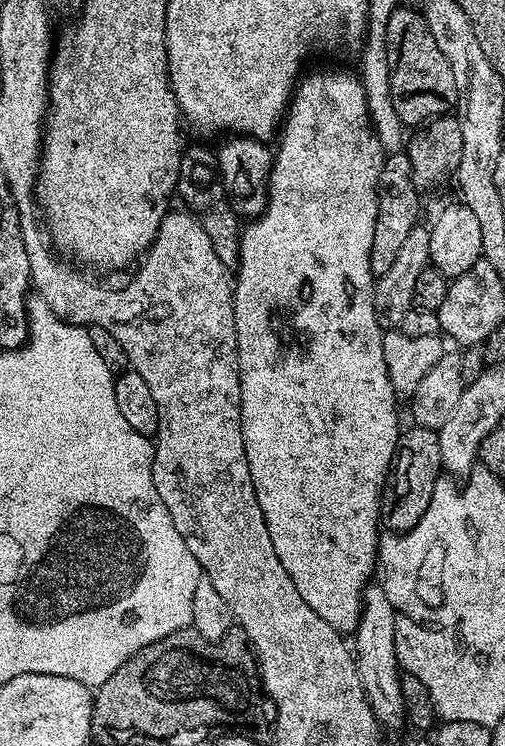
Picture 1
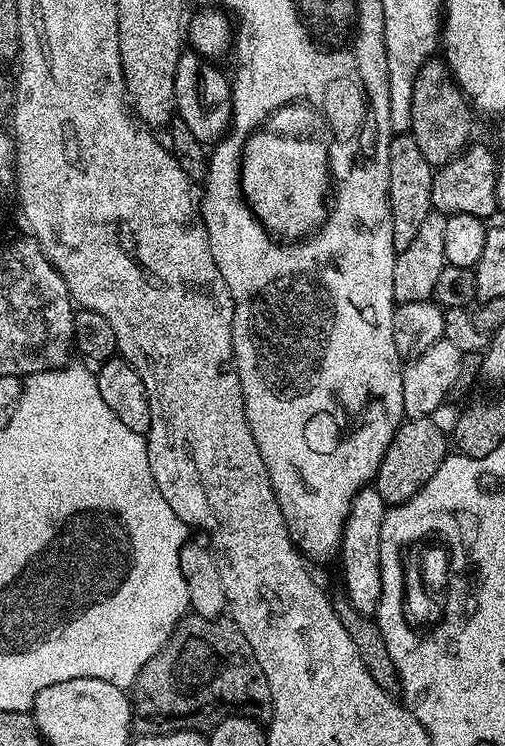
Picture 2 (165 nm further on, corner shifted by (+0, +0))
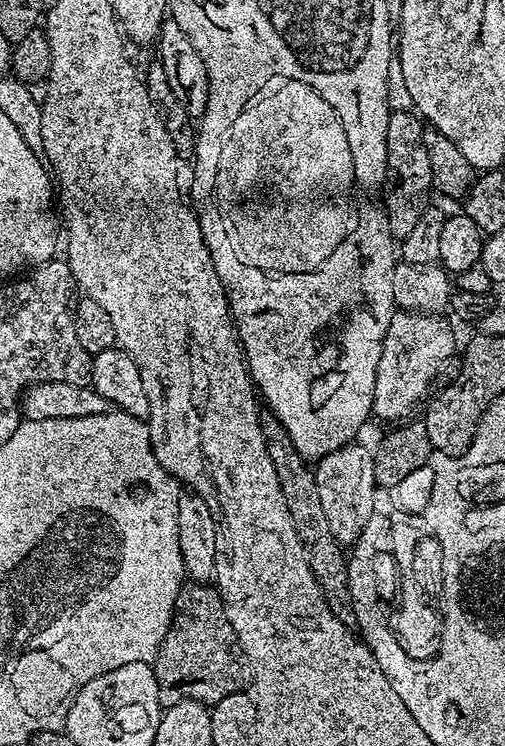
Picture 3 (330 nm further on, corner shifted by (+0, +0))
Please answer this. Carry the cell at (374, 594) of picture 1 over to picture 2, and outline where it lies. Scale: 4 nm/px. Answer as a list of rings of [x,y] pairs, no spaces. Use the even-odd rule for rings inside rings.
[[[365,486],[352,500],[346,518],[346,526],[340,539],[340,572],[344,575],[343,595],[347,596],[354,610],[375,613],[382,601],[382,578],[380,577],[380,543],[382,542],[382,522],[386,518],[389,505],[378,494],[375,486]]]

